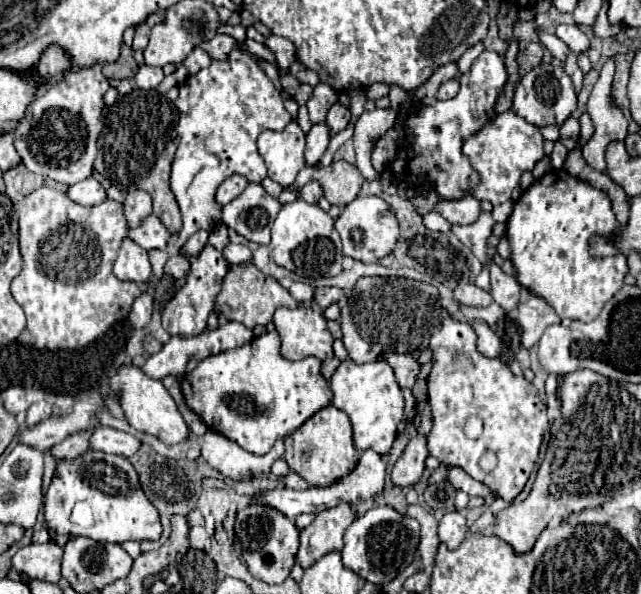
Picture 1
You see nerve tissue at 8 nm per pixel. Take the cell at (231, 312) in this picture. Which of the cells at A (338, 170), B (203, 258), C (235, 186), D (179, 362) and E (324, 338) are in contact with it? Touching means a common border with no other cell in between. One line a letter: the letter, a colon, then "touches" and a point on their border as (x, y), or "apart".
A: apart
B: touches (221, 288)
C: apart
D: touches (240, 322)
E: touches (283, 306)

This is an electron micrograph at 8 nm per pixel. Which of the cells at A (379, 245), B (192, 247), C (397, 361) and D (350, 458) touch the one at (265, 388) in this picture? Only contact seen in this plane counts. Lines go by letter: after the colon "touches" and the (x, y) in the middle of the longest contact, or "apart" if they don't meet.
A: apart
B: apart
C: apart
D: touches (307, 420)

